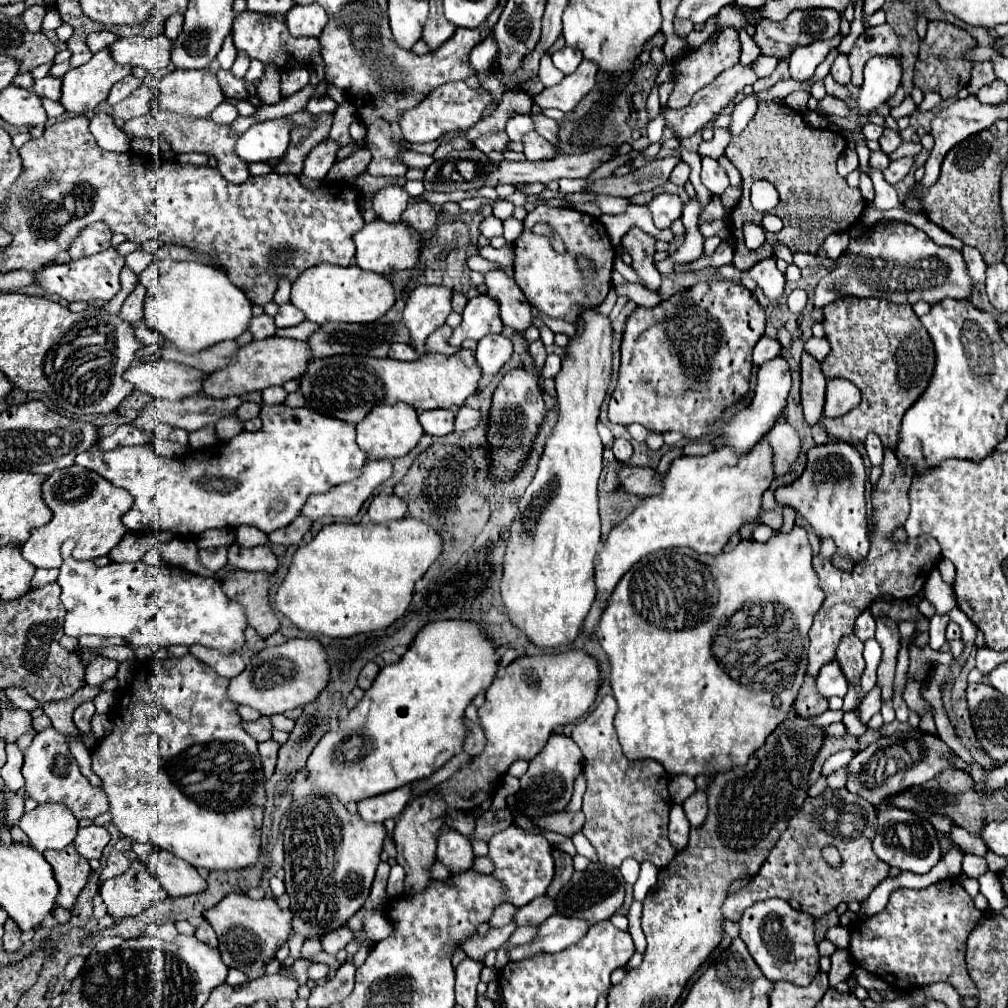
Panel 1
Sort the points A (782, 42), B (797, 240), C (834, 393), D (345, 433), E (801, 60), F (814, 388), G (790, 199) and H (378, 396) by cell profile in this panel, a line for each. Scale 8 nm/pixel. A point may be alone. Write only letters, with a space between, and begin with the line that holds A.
A
B G
C
D
E
F
H

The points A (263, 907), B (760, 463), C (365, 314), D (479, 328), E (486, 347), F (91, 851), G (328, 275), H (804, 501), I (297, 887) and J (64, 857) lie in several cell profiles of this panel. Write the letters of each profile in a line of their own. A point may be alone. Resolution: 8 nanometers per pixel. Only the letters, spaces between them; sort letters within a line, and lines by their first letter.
A
B
C G
D
E
F
H
I
J

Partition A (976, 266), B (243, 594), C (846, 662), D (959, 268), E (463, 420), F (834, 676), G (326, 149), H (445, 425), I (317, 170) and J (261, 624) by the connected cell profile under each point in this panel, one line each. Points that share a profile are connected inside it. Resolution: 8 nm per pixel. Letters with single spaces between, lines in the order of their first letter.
A
B J
C
D
E
F
G I
H

